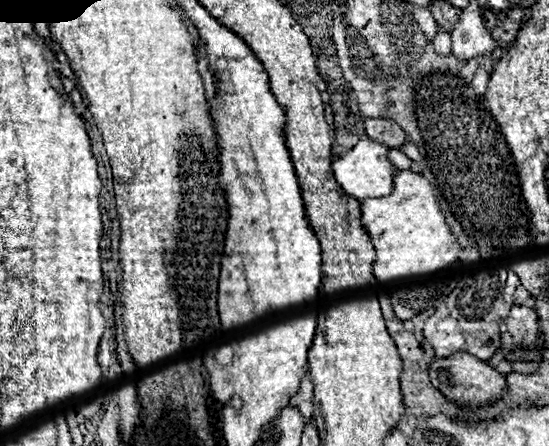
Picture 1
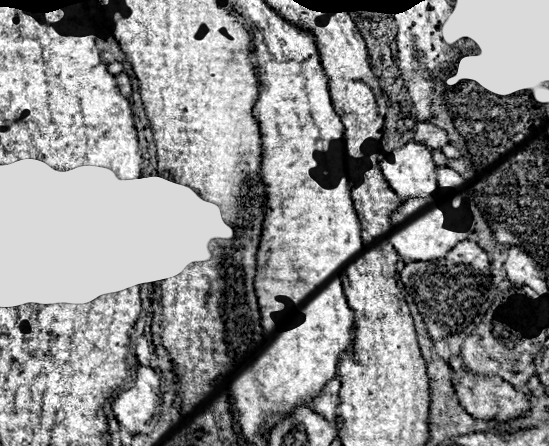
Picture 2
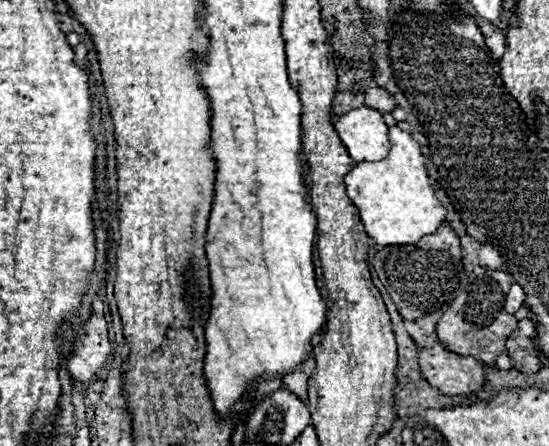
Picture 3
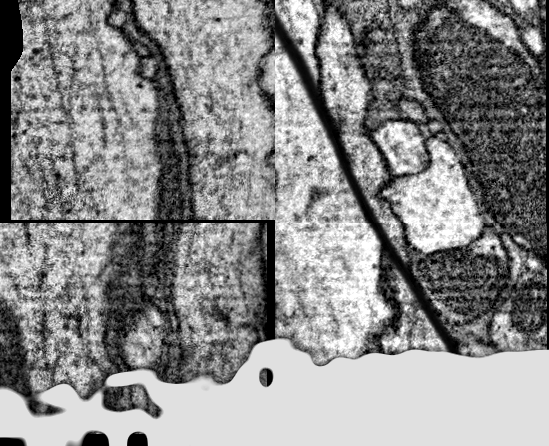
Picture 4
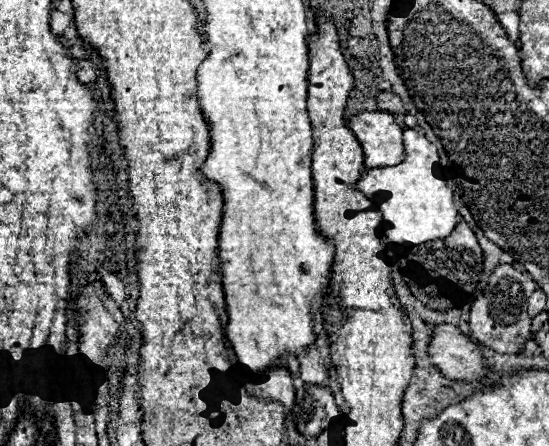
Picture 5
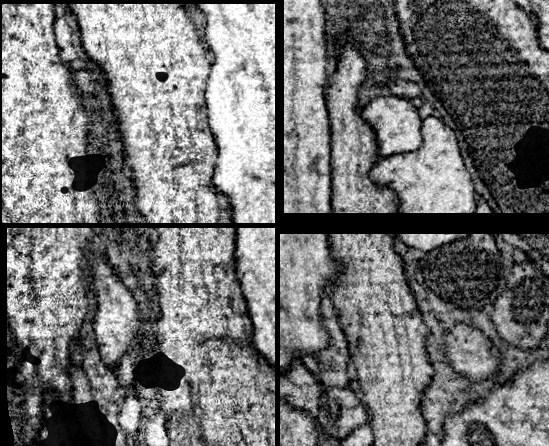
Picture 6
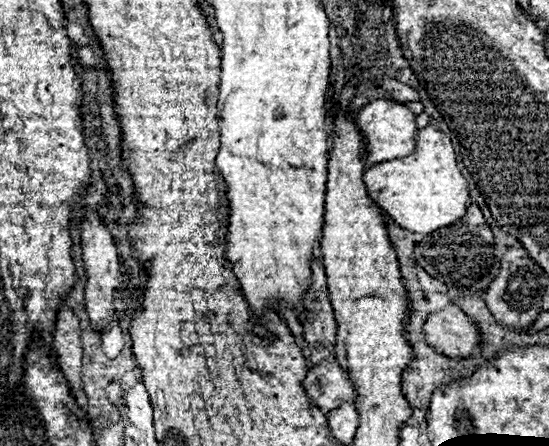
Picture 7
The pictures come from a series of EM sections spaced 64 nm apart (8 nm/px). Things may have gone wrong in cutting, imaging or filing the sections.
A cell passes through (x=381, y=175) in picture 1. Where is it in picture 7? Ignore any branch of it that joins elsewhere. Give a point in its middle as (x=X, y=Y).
(x=390, y=129)

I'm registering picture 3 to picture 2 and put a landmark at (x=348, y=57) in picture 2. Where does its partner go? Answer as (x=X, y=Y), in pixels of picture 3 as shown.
(x=304, y=21)

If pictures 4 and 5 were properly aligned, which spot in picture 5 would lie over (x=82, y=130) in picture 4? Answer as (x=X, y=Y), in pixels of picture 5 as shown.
(x=30, y=132)

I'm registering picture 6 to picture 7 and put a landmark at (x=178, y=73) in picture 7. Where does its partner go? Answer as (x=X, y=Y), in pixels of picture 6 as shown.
(x=168, y=95)

